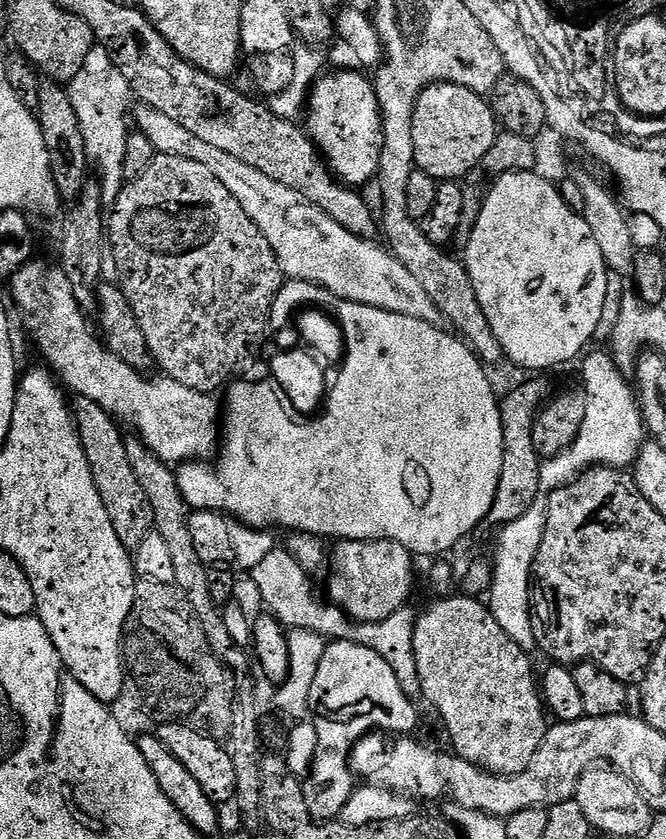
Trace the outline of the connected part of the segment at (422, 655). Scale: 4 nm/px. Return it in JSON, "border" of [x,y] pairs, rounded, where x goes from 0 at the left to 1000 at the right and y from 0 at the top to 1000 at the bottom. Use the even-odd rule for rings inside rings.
{"border":[[[703,708],[685,709],[655,713],[637,731],[632,728],[625,735],[622,789],[628,789],[631,830],[643,833],[650,846],[661,852],[679,881],[677,895],[683,900],[745,925],[770,925],[796,913],[796,903],[808,899],[808,889],[814,889],[814,880],[826,867],[824,859],[817,859],[820,843],[812,833],[806,805],[799,803],[800,783],[787,777],[754,746],[748,746],[731,719],[721,716],[719,720],[715,716],[719,714]]]}

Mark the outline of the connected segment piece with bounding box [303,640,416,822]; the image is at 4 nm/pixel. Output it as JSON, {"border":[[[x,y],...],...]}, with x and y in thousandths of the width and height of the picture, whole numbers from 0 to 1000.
{"border":[[[502,763],[488,771],[486,778],[483,779],[483,789],[477,789],[477,803],[471,803],[471,818],[465,818],[465,832],[462,833],[462,847],[468,852],[465,861],[477,875],[477,889],[474,890],[471,903],[465,908],[465,919],[459,928],[455,931],[455,937],[456,945],[459,946],[459,961],[465,961],[465,970],[471,976],[482,980],[506,976],[506,974],[515,969],[517,962],[521,961],[523,954],[527,951],[532,943],[532,936],[529,936],[529,930],[532,931],[532,921],[526,909],[526,902],[529,899],[529,890],[532,890],[538,882],[563,872],[571,875],[623,874],[619,871],[625,868],[625,844],[619,839],[623,839],[620,831],[610,828],[604,822],[604,818],[598,813],[592,799],[586,799],[586,789],[580,789],[580,784],[574,784],[574,779],[568,779],[550,770],[533,768],[524,763]]]}

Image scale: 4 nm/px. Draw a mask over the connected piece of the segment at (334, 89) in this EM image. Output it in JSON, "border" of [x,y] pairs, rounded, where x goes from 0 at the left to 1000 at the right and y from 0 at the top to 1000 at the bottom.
{"border":[[[536,85],[482,89],[467,101],[465,113],[459,119],[459,156],[505,213],[524,222],[542,222],[551,215],[563,216],[574,179],[574,150],[565,103],[554,92],[551,95],[545,91],[545,85]]]}

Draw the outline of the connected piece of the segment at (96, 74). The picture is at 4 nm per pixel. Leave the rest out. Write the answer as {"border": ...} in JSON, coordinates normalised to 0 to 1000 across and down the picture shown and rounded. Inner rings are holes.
{"border":[[[146,61],[134,67],[129,83],[107,95],[102,117],[111,129],[111,136],[117,138],[117,150],[126,166],[126,179],[137,199],[150,209],[147,219],[153,225],[155,242],[167,246],[189,218],[186,188],[195,148],[186,144],[186,137],[192,133],[192,119],[195,120],[192,99],[189,93],[183,93],[183,88],[177,88],[162,66]]]}

